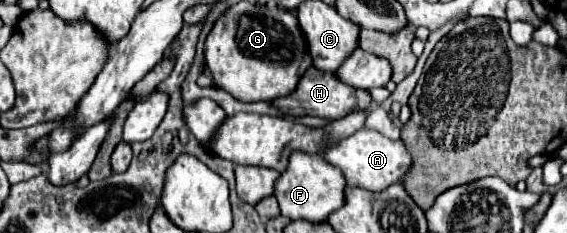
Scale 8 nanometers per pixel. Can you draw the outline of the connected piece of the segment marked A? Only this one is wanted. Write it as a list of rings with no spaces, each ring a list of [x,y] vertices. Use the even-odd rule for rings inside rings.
[[[361,128],[347,138],[327,144],[327,148],[323,150],[323,158],[329,164],[341,168],[347,186],[357,186],[365,190],[385,190],[387,186],[391,186],[391,182],[401,182],[403,174],[411,166],[411,156],[403,140],[391,140],[379,134],[377,130],[369,130],[369,128]]]

